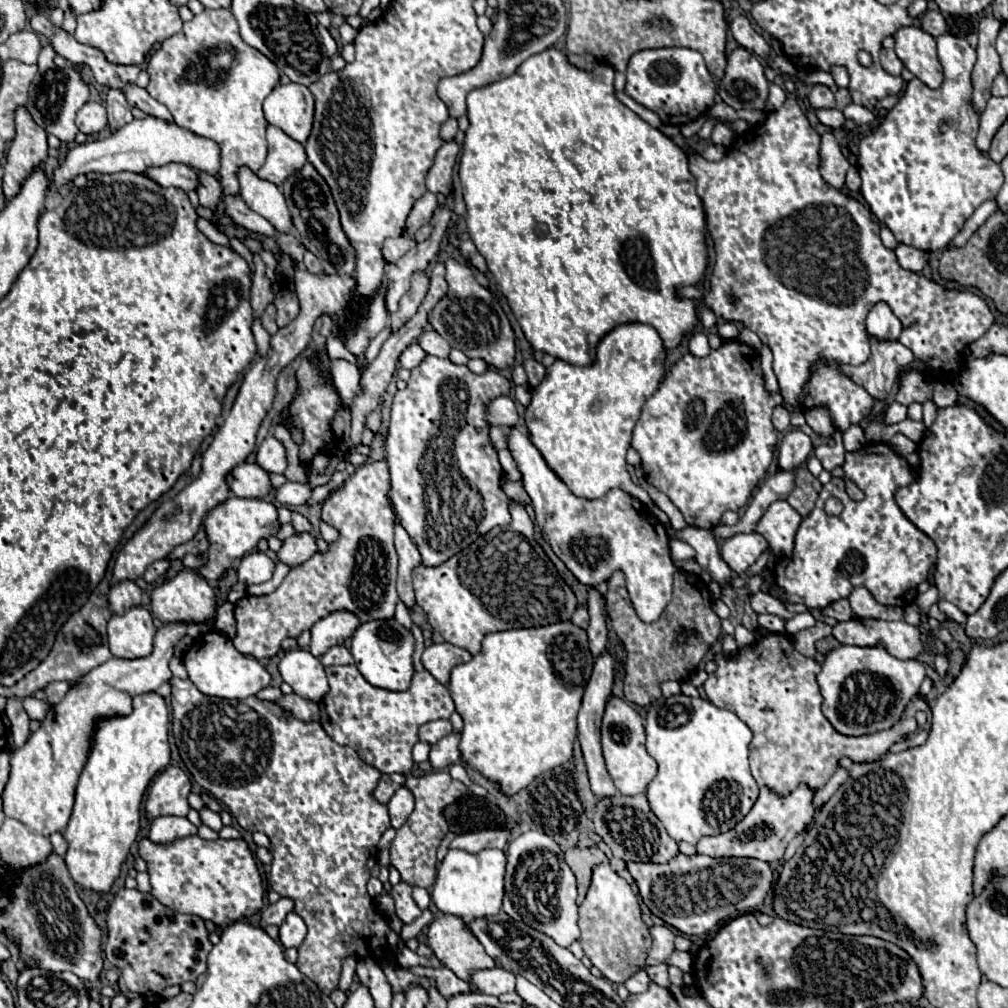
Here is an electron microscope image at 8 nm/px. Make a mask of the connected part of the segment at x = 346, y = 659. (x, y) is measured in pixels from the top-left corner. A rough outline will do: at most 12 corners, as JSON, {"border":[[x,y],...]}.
{"border":[[331,646],[321,656],[323,666],[353,664],[345,646]]}

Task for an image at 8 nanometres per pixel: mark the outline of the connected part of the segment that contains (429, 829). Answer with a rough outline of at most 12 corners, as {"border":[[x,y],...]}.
{"border":[[447,772],[407,774],[415,810],[391,844],[409,886],[435,882],[443,808],[467,788]]}

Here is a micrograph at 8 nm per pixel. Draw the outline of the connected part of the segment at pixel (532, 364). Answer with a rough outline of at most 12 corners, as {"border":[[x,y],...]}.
{"border":[[525,360],[523,368],[529,386],[537,388],[545,376],[543,364]]}

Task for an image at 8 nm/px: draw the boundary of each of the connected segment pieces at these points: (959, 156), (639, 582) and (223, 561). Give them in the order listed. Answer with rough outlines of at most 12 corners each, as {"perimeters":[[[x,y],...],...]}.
{"perimeters":[[[977,54],[907,82],[859,146],[861,194],[901,244],[947,248],[1003,172],[975,148]],[[515,426],[543,538],[597,586],[623,570],[639,618],[671,600],[669,536],[619,488],[571,494]],[[227,498],[205,520],[207,564],[217,580],[235,558],[279,530],[265,500]]]}

